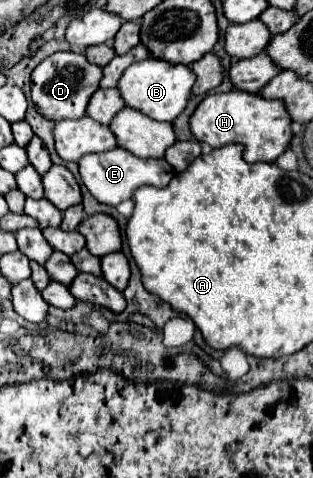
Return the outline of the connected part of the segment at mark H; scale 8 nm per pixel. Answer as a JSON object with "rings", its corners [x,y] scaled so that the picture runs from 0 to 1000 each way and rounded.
{"rings":[[[735,190],[735,195],[671,195],[645,207],[607,245],[607,274],[639,299],[665,299],[696,312],[728,299],[780,303],[780,337],[875,337],[920,312],[927,299],[927,245],[901,211],[856,211],[818,195]]]}

